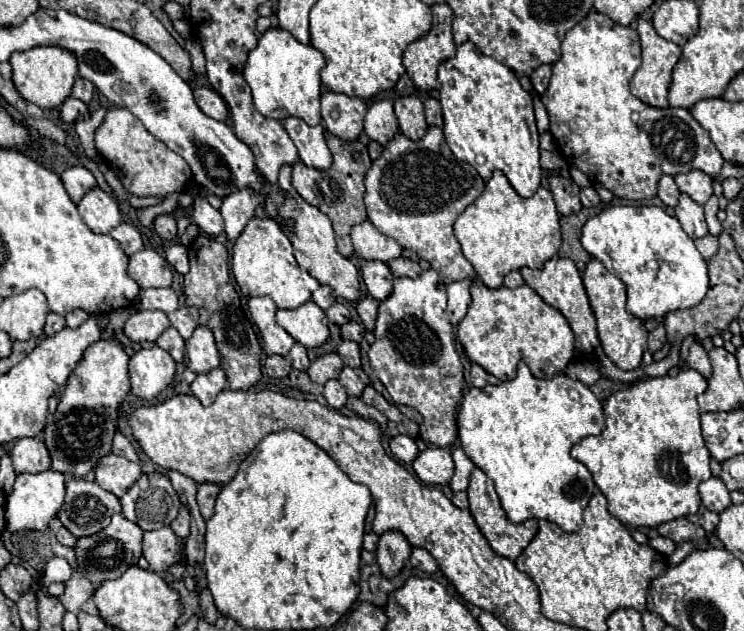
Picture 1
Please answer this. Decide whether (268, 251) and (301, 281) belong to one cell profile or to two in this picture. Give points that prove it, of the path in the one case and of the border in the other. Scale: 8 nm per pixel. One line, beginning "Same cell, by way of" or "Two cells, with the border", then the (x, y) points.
Same cell, by way of (277, 268)

